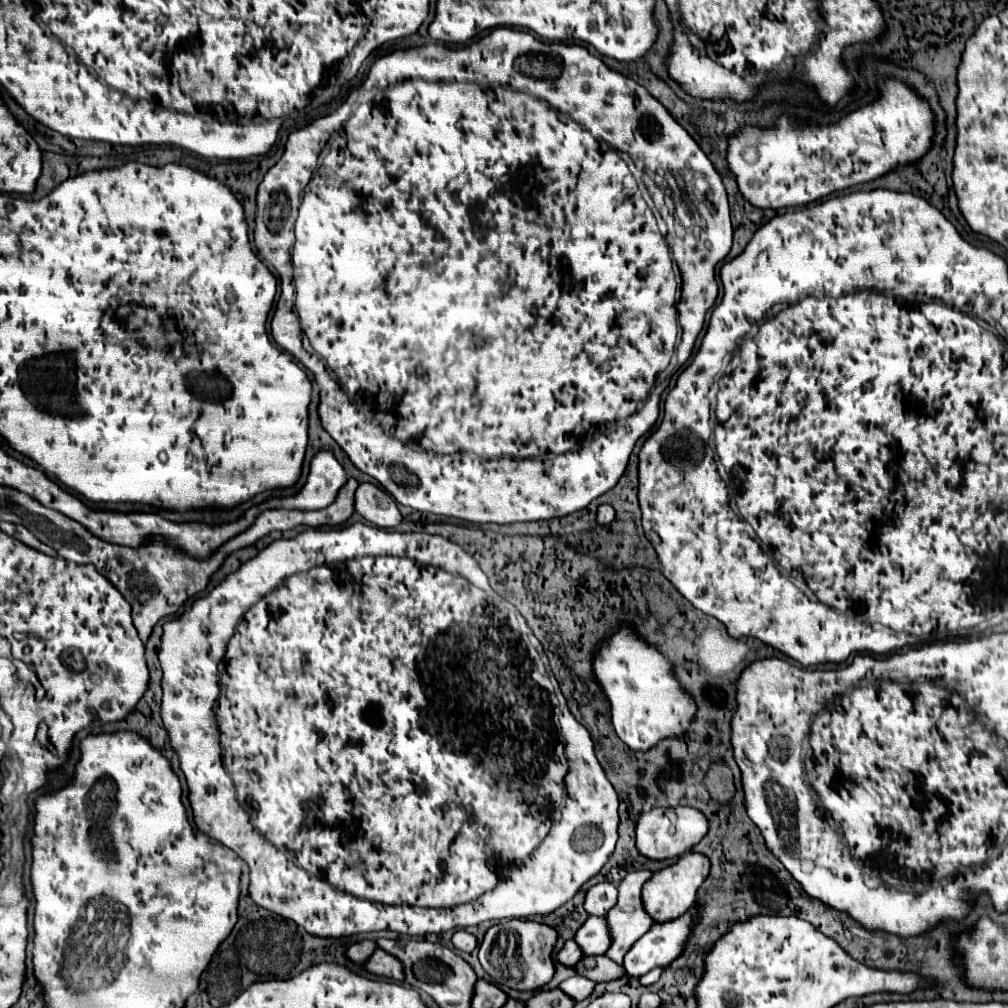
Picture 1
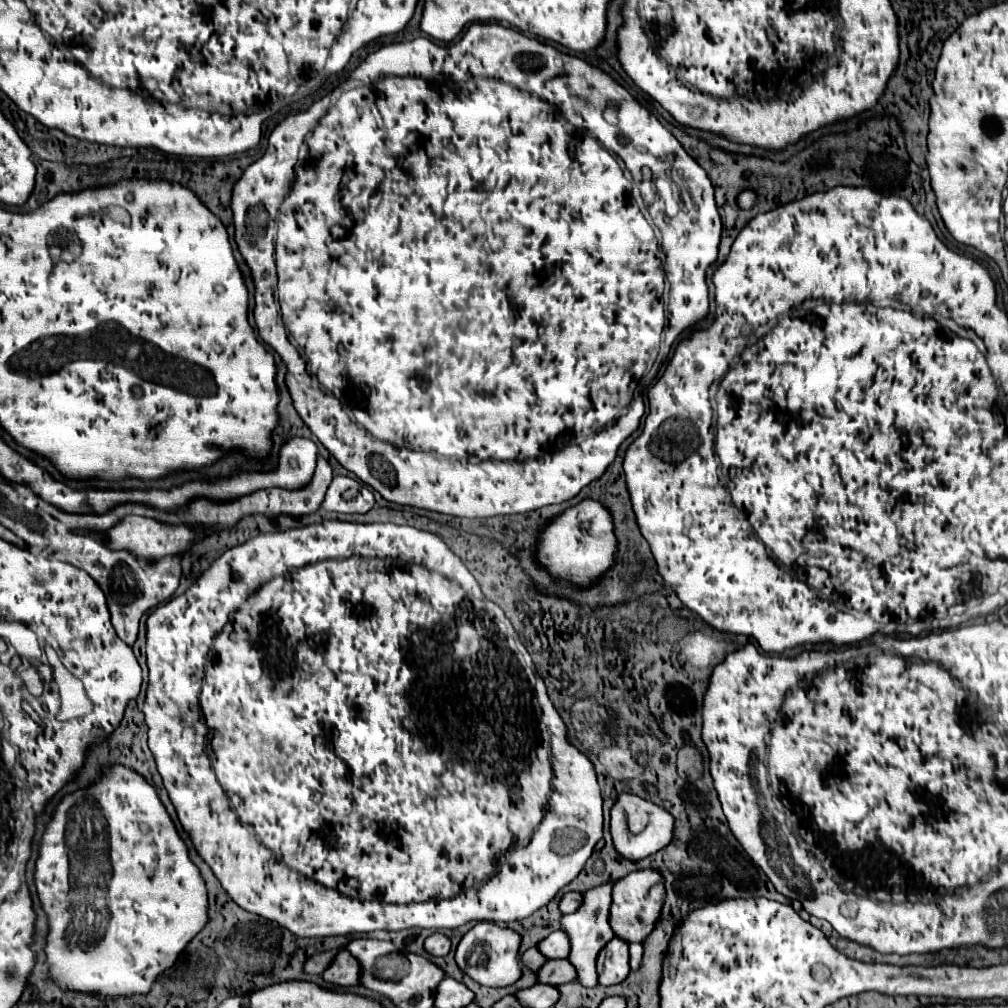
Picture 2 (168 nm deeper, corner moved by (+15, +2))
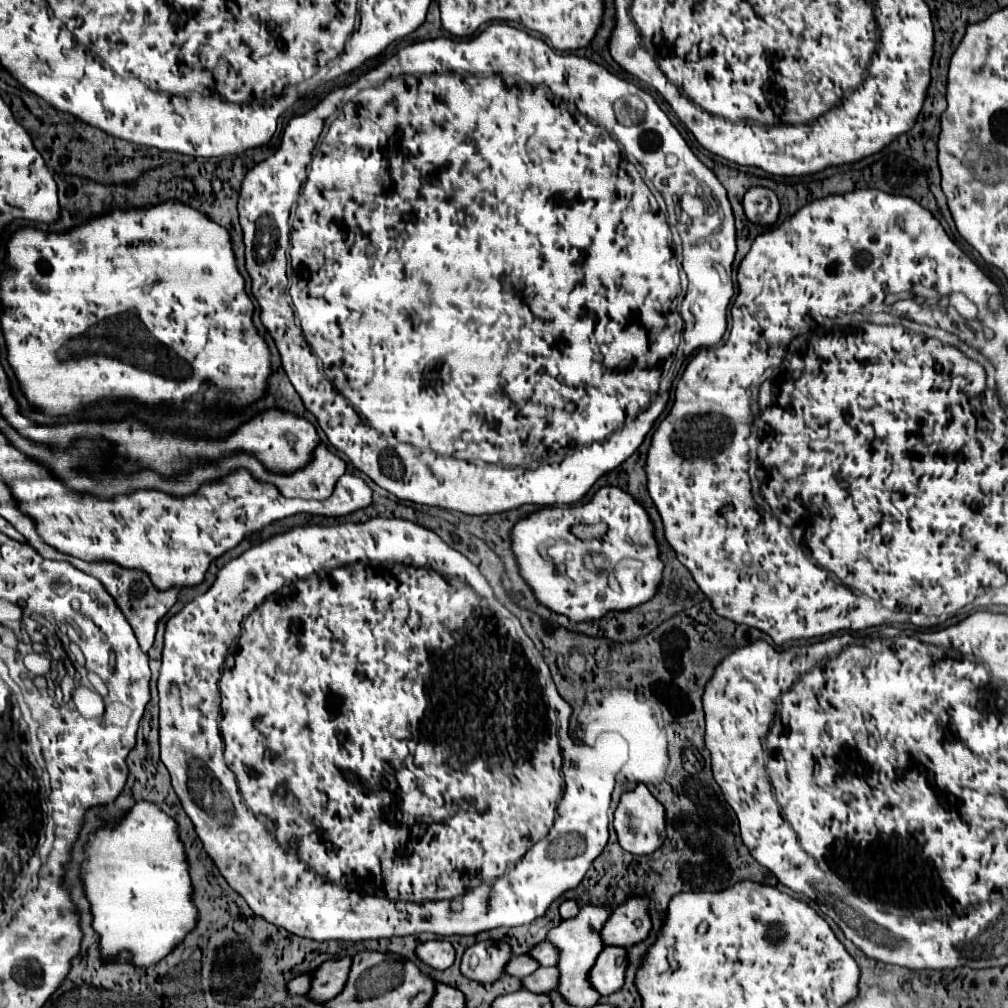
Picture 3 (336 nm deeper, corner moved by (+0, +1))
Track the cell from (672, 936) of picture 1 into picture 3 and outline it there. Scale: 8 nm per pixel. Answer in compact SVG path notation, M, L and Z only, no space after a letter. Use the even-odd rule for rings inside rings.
M605 947L591 971L591 985L601 995L611 995L619 991L625 983L625 971L629 965L625 947Z

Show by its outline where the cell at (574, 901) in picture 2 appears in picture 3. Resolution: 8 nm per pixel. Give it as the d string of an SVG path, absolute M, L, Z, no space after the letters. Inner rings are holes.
M567 899L567 901L563 901L563 903L561 903L561 907L559 907L559 911L561 911L561 917L563 917L563 919L575 917L575 915L579 913L579 909L581 909L581 905L579 905L579 901L577 901L577 899Z

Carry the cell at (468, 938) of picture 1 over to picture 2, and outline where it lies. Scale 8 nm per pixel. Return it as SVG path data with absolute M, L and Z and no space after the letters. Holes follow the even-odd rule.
M436 932L436 934L432 934L432 936L426 938L424 950L430 956L444 956L444 954L450 952L450 938L444 936L444 934L440 934L440 932Z

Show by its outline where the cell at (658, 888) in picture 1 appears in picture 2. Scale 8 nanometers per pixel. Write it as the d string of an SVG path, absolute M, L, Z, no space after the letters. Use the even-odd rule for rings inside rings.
M638 870L618 880L612 888L612 906L610 906L610 926L616 938L624 942L642 942L660 918L660 906L664 902L664 878L656 870Z

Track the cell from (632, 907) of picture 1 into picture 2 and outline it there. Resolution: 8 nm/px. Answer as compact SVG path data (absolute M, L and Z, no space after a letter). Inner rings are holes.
M612 882L584 892L584 900L582 900L580 908L572 914L562 916L560 930L564 930L564 934L568 934L568 938L570 938L568 960L572 962L572 966L576 966L576 984L580 984L584 988L592 988L598 984L596 982L596 978L598 978L596 976L596 956L604 948L604 944L614 938L610 922L608 922L610 904L612 904Z

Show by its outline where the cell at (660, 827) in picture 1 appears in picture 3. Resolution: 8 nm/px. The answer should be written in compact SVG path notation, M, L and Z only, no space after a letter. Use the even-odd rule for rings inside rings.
M639 783L633 791L623 793L621 803L619 803L617 811L615 811L613 827L615 827L617 835L619 835L619 845L625 851L629 851L633 855L651 855L663 845L665 835L667 835L665 807L653 797L653 793L643 783Z

